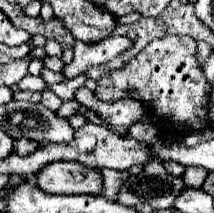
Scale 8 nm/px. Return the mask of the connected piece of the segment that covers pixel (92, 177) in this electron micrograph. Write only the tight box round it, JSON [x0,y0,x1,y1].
[35,162,101,194]

